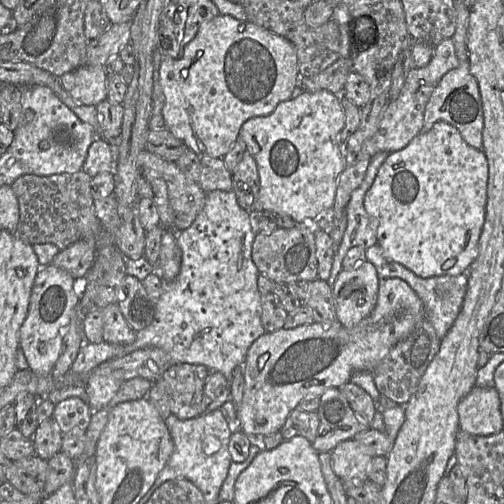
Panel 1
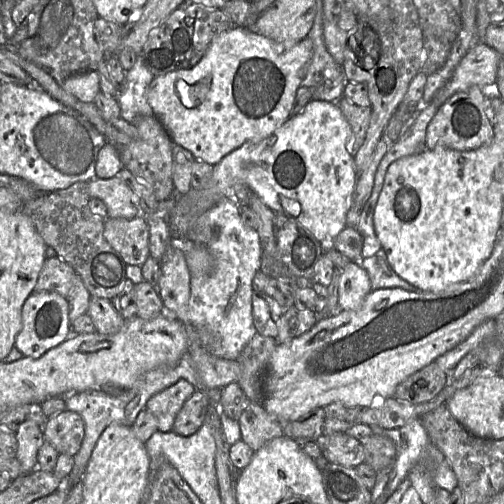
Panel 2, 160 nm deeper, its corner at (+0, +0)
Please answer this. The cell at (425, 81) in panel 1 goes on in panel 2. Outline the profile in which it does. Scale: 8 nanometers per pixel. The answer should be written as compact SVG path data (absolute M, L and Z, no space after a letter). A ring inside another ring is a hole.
M479 42L462 58L451 79L436 94L429 104L443 104L454 94L466 91L472 86L480 87L482 93L487 98L501 97L496 84L500 58L501 56L495 49L491 48L484 42Z

